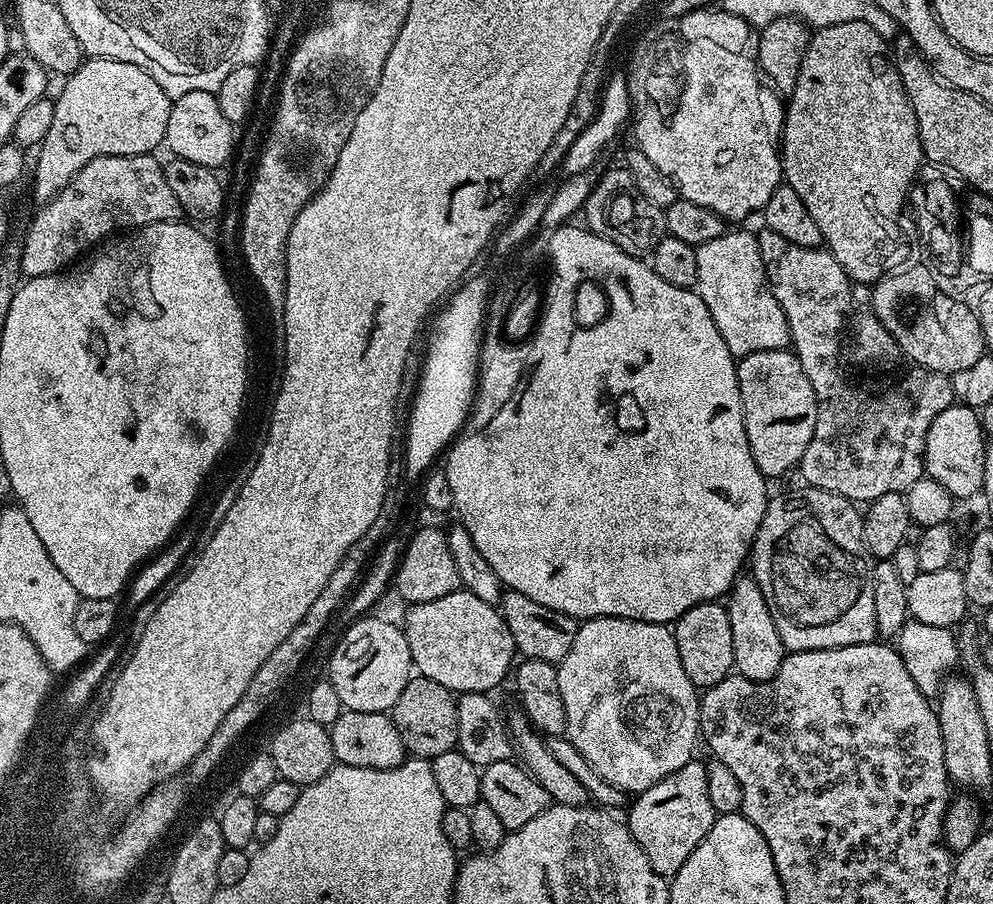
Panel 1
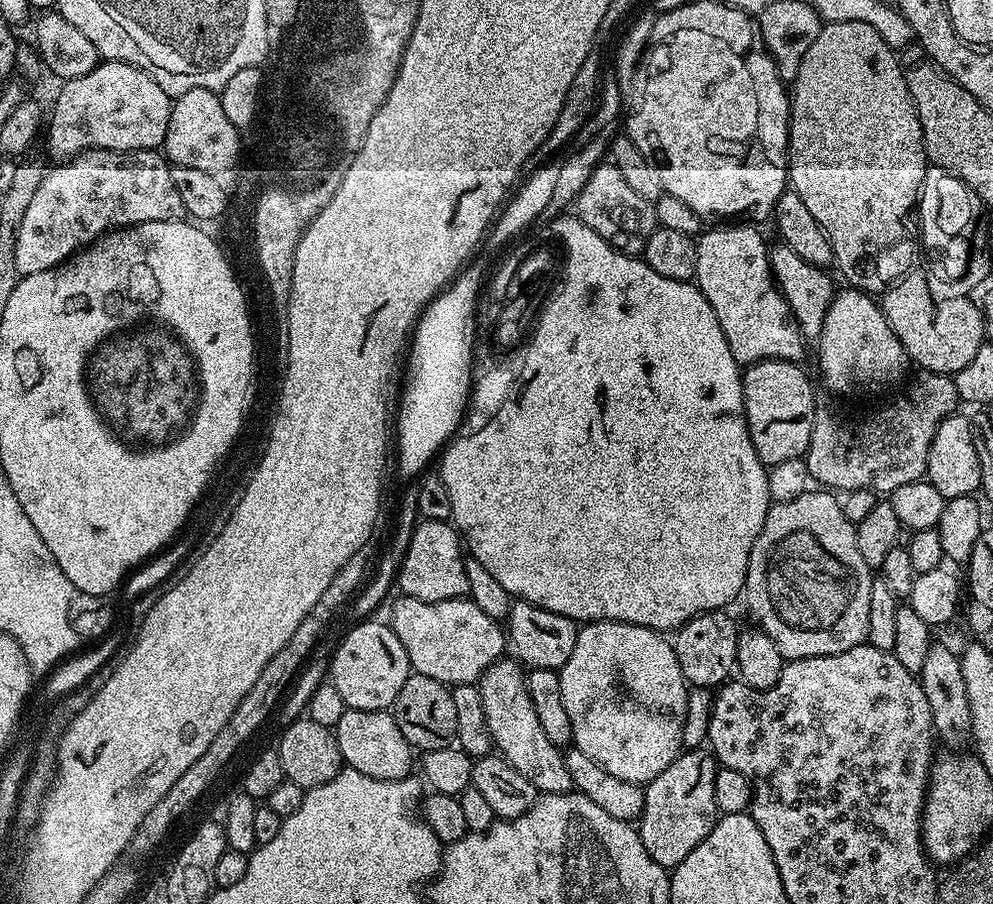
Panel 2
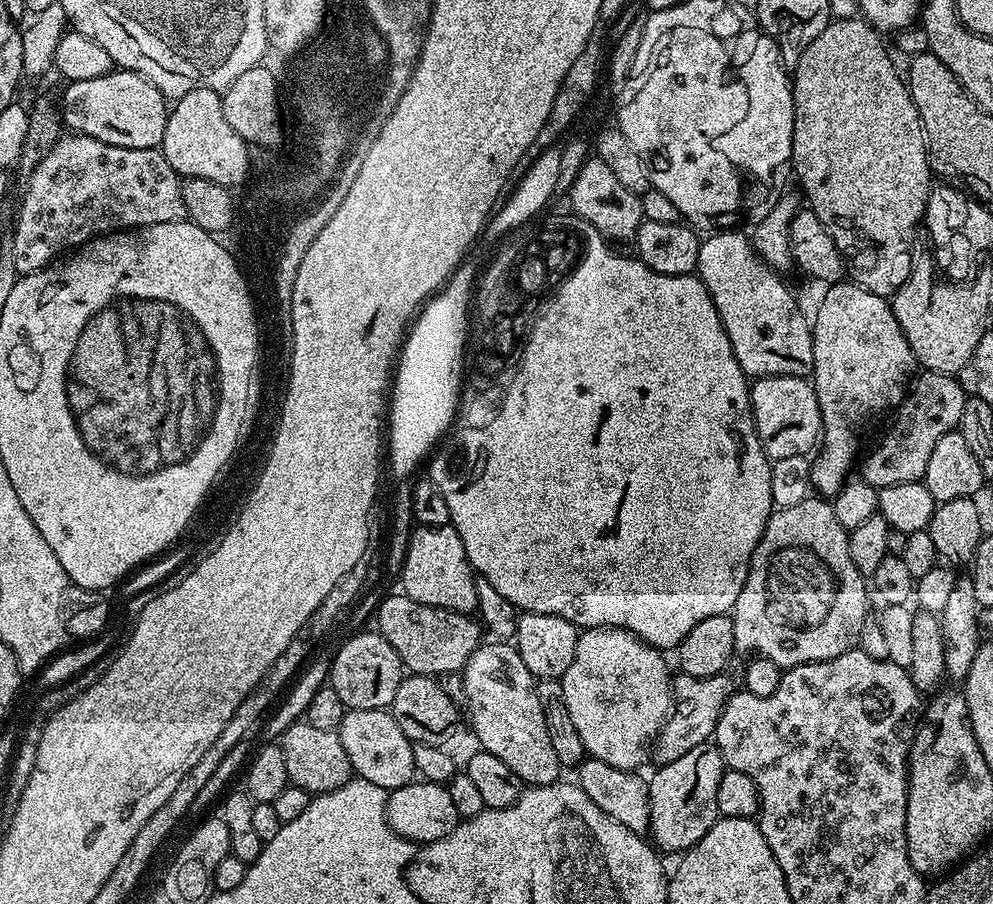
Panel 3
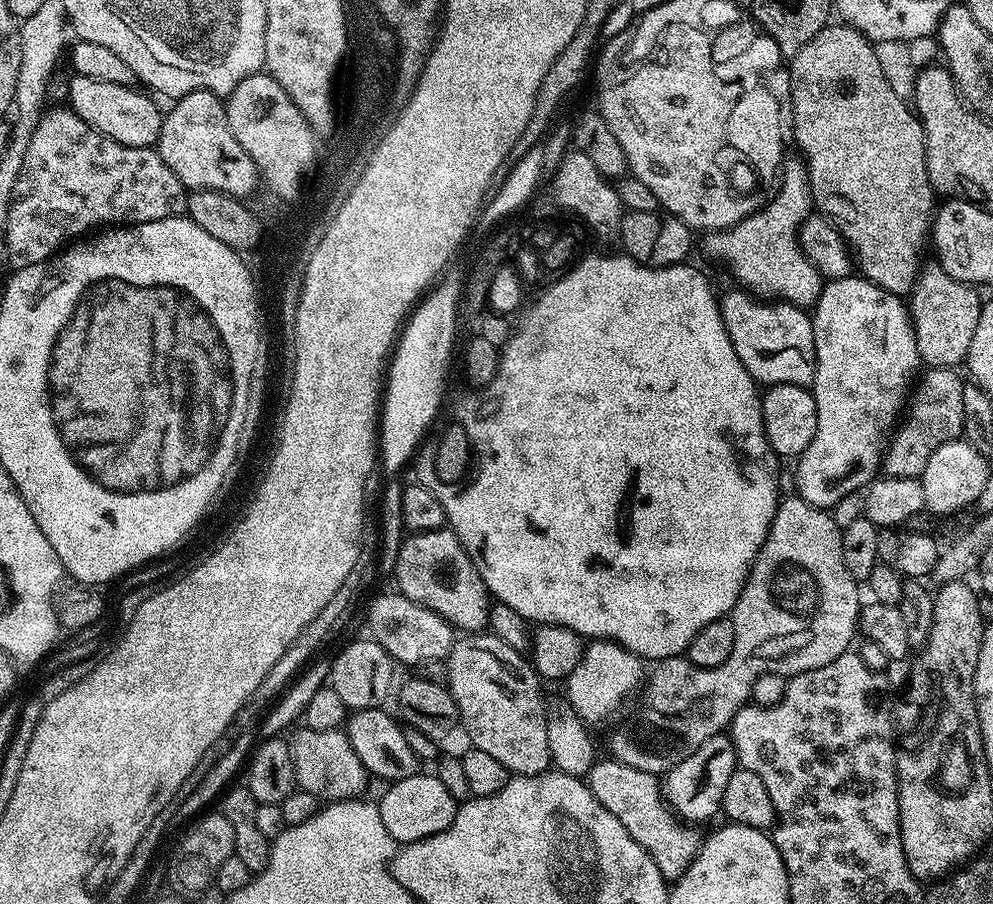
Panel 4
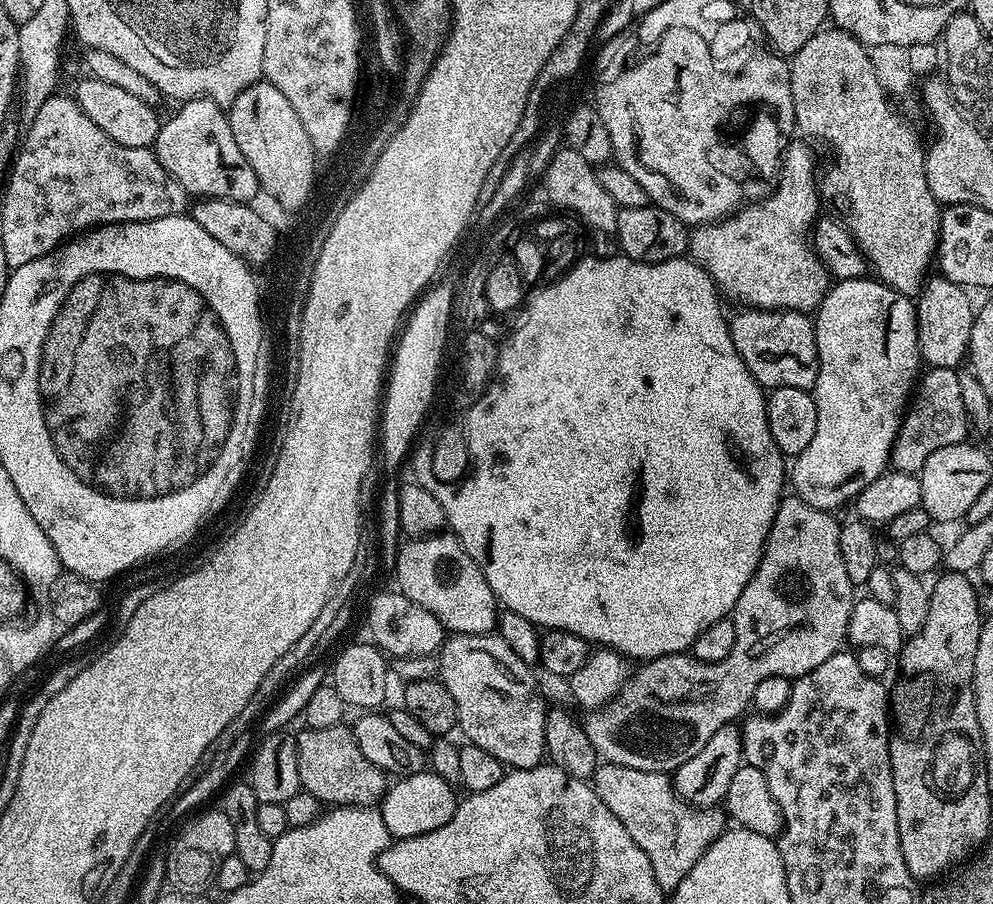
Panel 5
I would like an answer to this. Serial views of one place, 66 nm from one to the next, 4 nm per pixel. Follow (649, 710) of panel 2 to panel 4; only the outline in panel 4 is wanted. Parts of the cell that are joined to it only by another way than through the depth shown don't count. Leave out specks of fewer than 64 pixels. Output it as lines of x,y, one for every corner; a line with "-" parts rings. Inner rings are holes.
592,640
585,647
582,662
578,662
578,666
574,666
574,670
568,675
566,695
585,724
595,726
607,716
614,715
645,676
646,664
639,656
635,656
615,640

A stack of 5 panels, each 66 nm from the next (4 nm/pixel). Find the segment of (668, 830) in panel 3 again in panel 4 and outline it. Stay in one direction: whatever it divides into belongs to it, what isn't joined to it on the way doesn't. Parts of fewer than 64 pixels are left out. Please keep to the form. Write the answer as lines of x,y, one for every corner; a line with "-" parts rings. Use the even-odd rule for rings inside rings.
721,734
702,742
690,758
678,762
663,777
662,795
667,807
681,821
684,820
708,820
712,815
720,812
722,794
726,790
726,782
730,782
730,774
736,772
736,751
732,745
731,735

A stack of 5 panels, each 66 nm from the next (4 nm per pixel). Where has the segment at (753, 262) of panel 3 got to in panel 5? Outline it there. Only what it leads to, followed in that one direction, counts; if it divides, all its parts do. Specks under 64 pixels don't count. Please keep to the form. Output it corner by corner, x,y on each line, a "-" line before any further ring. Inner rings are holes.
745,307
730,320
734,350
746,362
750,374
765,389
815,389
818,378
818,346
813,321
805,313
791,310
761,310

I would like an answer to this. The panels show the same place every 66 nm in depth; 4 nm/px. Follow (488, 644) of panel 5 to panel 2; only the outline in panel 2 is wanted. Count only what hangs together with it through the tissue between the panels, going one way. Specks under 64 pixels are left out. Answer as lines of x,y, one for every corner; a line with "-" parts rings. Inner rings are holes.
501,658
480,677
478,687
491,743
539,793
548,795
571,791
574,785
565,768
564,755
556,744
550,742
538,721
533,700
526,690
525,675
517,661

